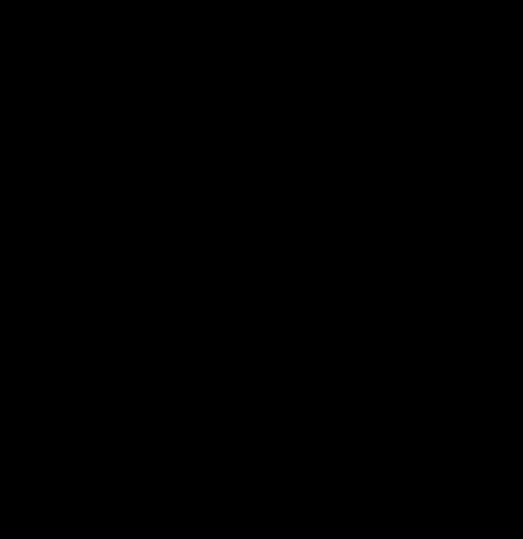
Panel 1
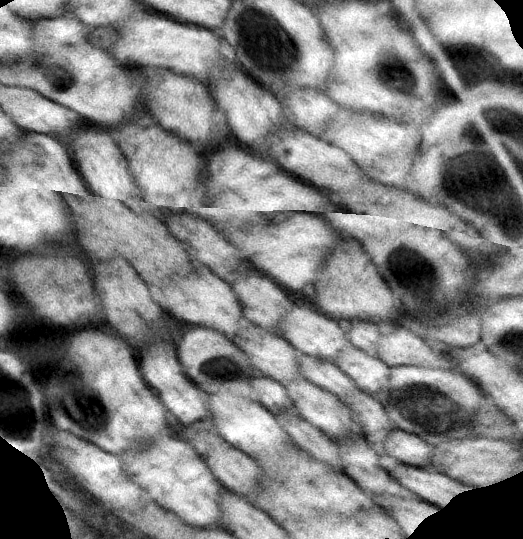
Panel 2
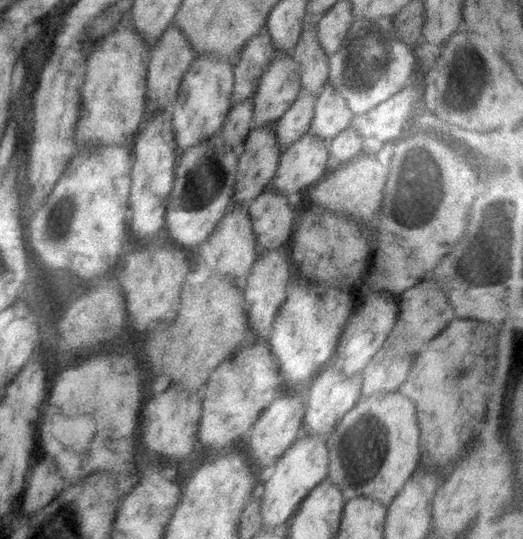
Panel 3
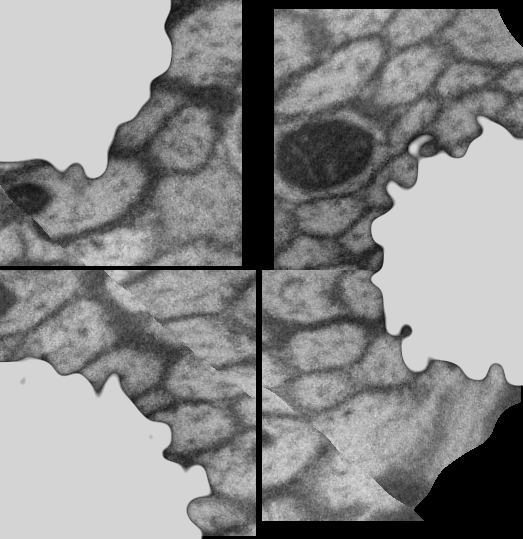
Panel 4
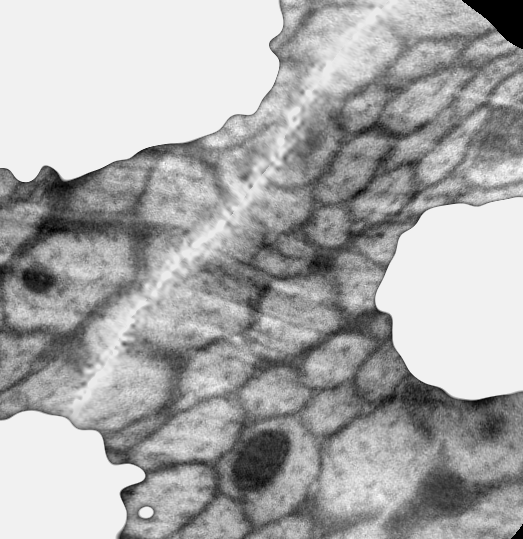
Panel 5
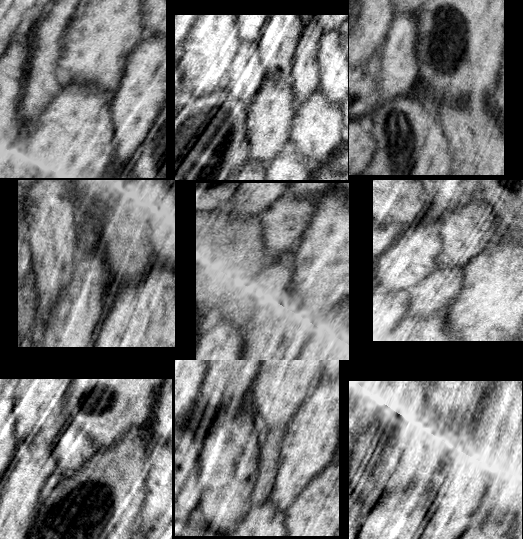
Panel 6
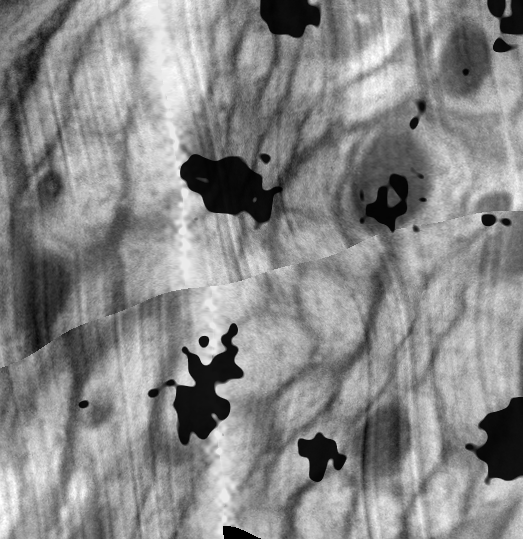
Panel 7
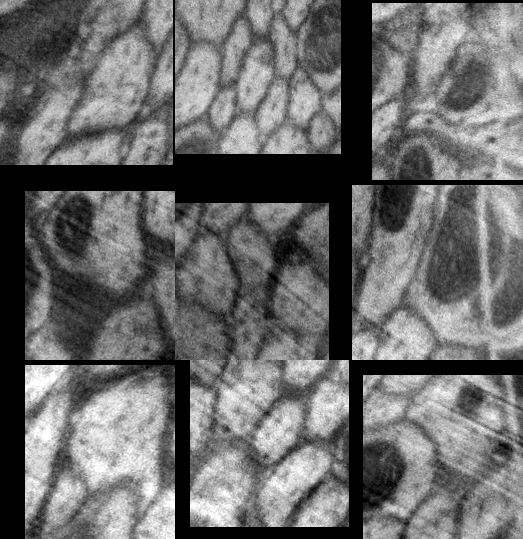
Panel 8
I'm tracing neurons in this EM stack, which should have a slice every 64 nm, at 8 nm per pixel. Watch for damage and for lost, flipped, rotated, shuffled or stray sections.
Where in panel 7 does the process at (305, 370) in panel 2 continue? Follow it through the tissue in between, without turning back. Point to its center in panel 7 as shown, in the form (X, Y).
(273, 96)

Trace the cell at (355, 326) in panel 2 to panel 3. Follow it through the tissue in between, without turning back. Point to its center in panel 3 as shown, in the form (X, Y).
(347, 147)

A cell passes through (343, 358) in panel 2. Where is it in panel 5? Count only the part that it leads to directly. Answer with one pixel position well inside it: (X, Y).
(441, 163)

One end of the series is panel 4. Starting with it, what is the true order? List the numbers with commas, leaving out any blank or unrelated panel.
4, 6, 5, 7, 3, 8, 2

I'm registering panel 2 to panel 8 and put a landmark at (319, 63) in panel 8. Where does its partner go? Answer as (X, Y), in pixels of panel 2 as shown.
(409, 395)

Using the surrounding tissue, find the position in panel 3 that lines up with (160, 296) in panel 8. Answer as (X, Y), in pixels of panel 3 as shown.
(127, 296)

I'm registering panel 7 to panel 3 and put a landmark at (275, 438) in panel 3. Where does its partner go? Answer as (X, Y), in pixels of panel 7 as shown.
(290, 421)

